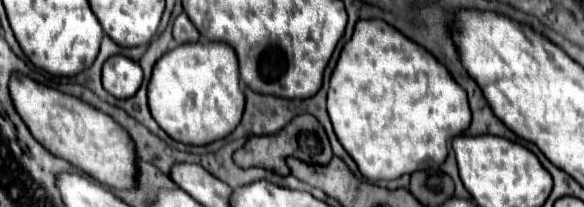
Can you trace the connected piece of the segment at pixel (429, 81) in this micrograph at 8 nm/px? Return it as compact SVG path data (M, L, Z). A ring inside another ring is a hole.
M381 19L357 21L353 37L343 47L337 67L331 75L327 111L339 143L357 163L363 177L371 181L389 181L405 173L421 171L423 167L441 165L449 153L447 141L463 133L471 123L471 111L465 89L453 81L449 71L425 47L413 43ZM393 65L397 69L387 71L387 67Z

